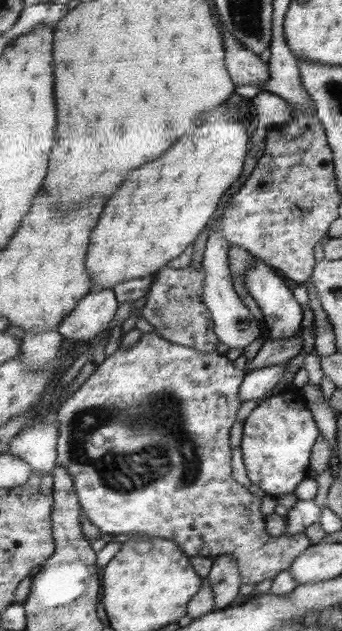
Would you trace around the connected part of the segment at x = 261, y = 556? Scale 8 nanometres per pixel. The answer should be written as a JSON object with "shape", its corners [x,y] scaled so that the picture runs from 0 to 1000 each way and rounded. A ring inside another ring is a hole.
{"shape":[[[447,525],[418,528],[409,539],[374,552],[342,552],[322,566],[287,577],[213,626],[175,640],[164,656],[164,737],[199,746],[199,753],[219,764],[216,772],[228,783],[243,823],[281,834],[292,845],[322,849],[368,846],[497,854],[520,862],[550,883],[596,881],[626,887],[643,878],[667,876],[696,892],[699,910],[713,926],[749,927],[842,902],[863,884],[906,865],[901,853],[889,846],[871,846],[871,853],[789,853],[775,834],[778,819],[769,819],[757,810],[760,789],[740,786],[719,772],[702,770],[673,754],[670,683],[690,666],[693,650],[705,640],[696,618],[713,594],[713,586],[690,586],[678,574],[643,564],[632,555],[620,558],[561,555],[558,550],[500,544]]]}

